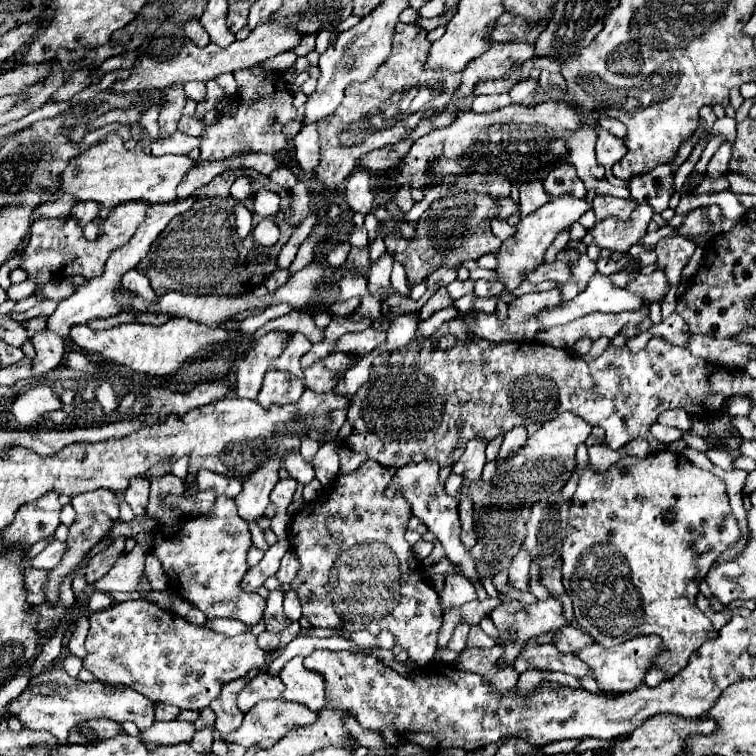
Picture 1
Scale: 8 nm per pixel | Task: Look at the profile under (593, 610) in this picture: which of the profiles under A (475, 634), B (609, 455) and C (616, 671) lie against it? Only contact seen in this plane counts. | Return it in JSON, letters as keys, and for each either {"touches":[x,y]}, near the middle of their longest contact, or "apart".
{"A":"apart","B":{"touches":[604,472]},"C":{"touches":[630,639]}}

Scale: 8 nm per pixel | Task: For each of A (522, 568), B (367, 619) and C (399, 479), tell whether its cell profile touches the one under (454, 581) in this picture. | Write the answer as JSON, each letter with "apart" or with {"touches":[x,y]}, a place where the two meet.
{"A":"apart","B":{"touches":[440,601]},"C":{"touches":[466,578]}}

